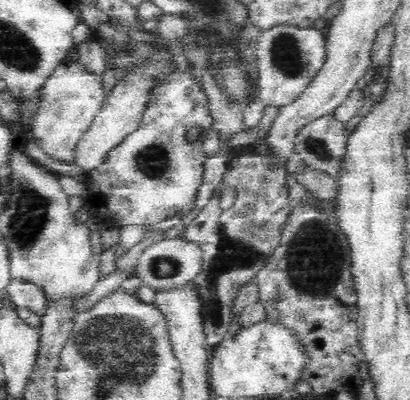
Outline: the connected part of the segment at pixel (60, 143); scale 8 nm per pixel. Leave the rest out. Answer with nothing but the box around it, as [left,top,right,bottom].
[30,61,107,164]

